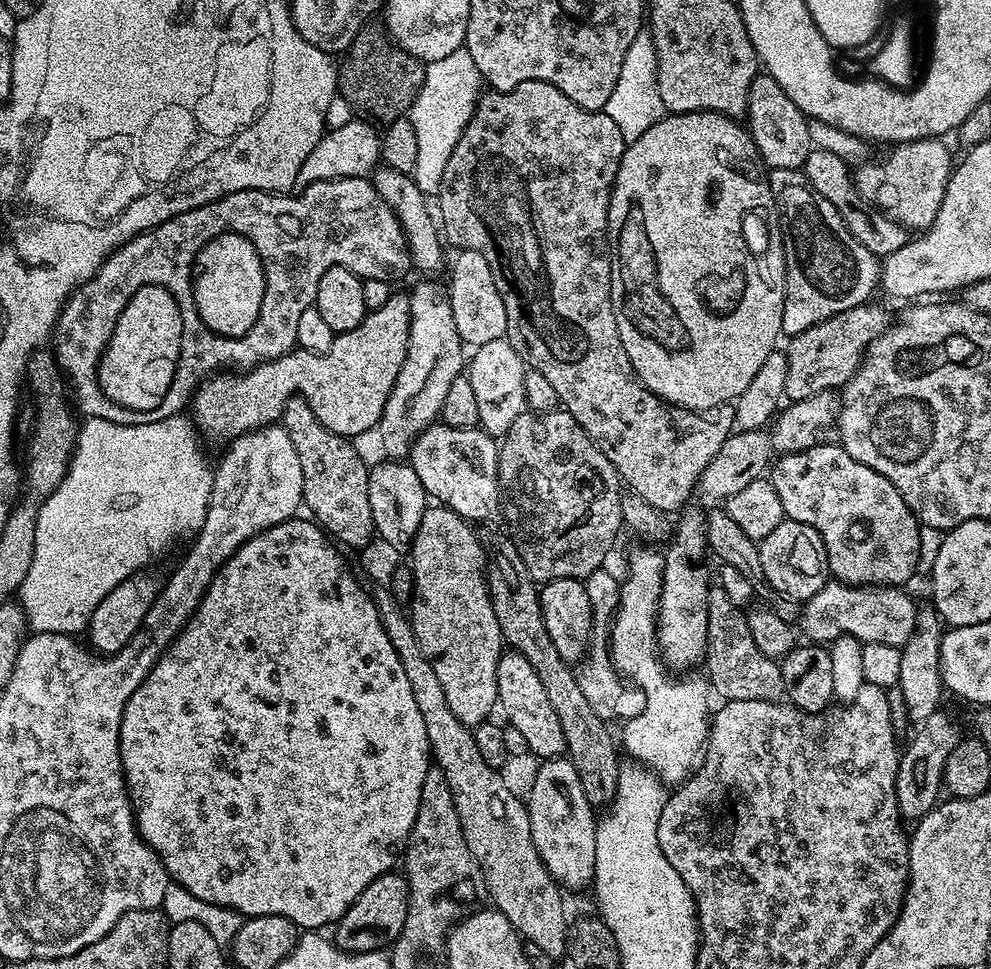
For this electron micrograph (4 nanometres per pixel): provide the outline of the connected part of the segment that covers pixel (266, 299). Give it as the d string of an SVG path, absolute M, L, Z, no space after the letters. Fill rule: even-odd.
M342 177L337 180L318 181L312 185L306 186L304 189L297 191L295 194L273 194L264 192L263 190L238 190L234 194L226 194L222 198L218 198L214 202L210 202L206 206L198 206L194 210L186 210L182 214L178 214L174 218L170 218L166 222L162 222L157 228L152 228L149 232L140 232L132 240L126 241L121 248L116 248L102 262L102 266L96 271L92 279L79 284L73 292L68 293L68 300L64 303L64 309L60 311L60 316L56 319L56 330L50 337L50 348L56 357L56 364L66 381L67 387L70 389L71 399L74 401L75 407L85 413L88 418L102 418L106 422L114 422L115 424L142 424L145 423L145 413L135 412L132 409L126 409L118 405L117 402L111 401L110 398L104 396L99 386L99 378L97 376L97 364L100 362L100 357L105 350L105 344L108 342L108 337L115 328L116 318L126 306L128 300L140 287L147 284L157 284L164 287L173 295L174 301L178 304L178 310L181 314L186 314L186 320L192 322L192 334L202 334L202 336L190 336L190 340L186 344L181 344L181 348L186 348L186 352L180 352L177 362L182 362L182 368L200 368L204 370L204 378L213 374L219 373L221 370L247 370L256 368L260 364L265 364L271 360L277 360L280 356L285 356L286 353L293 351L297 347L296 339L298 338L298 317L301 316L302 310L313 307L316 303L316 295L318 294L318 282L322 282L322 274L326 274L326 270L330 270L330 266L342 266L346 270L350 270L355 276L359 276L364 280L387 280L396 282L399 276L404 276L407 272L413 271L412 255L408 253L408 243L404 237L404 230L400 227L398 218L392 212L390 206L386 206L386 202L382 202L382 198L376 193L376 188L373 186L371 179L358 177ZM224 232L233 232L234 234L244 235L250 242L254 244L254 249L257 250L261 258L261 264L265 270L265 296L262 298L261 310L258 314L257 321L254 326L250 327L248 333L242 337L224 337L217 336L211 332L207 326L203 324L202 318L199 317L198 310L195 308L195 302L192 298L192 283L193 283L193 261L204 246L215 236L222 235Z

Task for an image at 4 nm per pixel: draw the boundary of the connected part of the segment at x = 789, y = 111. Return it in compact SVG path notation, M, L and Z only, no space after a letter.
M756 75L750 86L746 127L752 134L752 141L756 143L761 161L769 169L803 169L806 158L814 147L811 126L813 127L809 117L805 116L801 108L794 106L794 102L790 102L790 94L786 94L786 90L782 90L782 86L778 86L772 76Z

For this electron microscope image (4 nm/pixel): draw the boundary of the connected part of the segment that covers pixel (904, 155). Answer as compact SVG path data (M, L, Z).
M911 140L887 149L888 157L877 164L864 164L855 169L856 188L864 195L869 205L875 206L889 216L895 224L906 230L926 230L938 218L942 198L946 194L948 179L952 176L954 156L948 153L945 141Z

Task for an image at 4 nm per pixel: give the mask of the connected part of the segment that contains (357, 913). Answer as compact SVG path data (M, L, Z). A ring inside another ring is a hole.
M393 870L374 878L356 901L346 910L342 919L334 925L334 943L341 952L379 952L395 944L406 926L408 909L408 878L399 871Z

